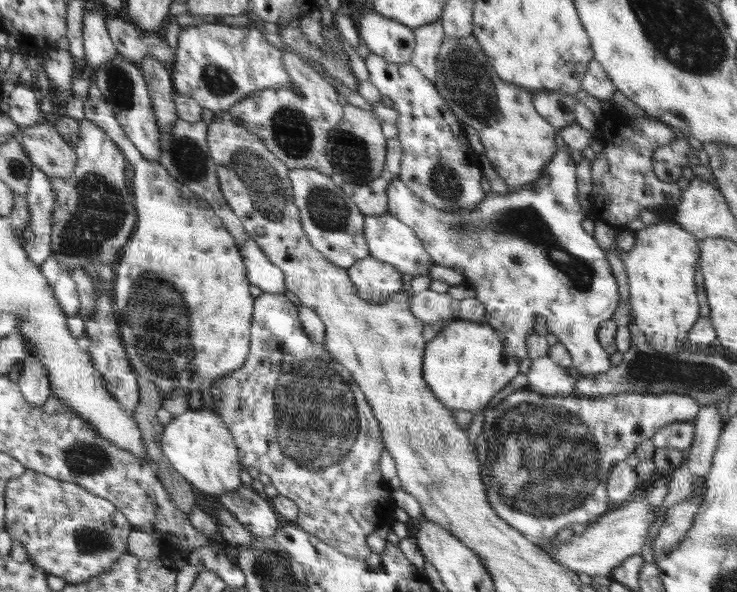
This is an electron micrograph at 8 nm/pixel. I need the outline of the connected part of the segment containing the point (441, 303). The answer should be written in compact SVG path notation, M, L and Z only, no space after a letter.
M426 289L423 292L412 293L409 299L410 313L418 317L425 324L440 320L457 320L454 316L457 303L450 299L447 294L439 294Z

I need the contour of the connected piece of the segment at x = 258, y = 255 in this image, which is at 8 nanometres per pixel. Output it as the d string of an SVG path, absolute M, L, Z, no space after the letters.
M248 238L239 248L246 267L246 276L251 285L258 286L269 294L286 293L285 276L282 270L266 257L264 251Z

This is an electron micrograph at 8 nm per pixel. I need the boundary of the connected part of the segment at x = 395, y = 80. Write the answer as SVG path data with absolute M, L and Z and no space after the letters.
M371 52L365 58L365 64L372 84L394 102L398 112L397 138L404 151L399 179L423 202L439 210L473 210L485 196L481 186L482 166L478 153L468 142L464 125L448 108L434 83L409 62L386 62Z

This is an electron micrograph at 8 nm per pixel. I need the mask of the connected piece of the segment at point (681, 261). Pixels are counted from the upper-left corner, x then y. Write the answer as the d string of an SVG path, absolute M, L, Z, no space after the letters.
M675 220L650 224L634 237L634 246L624 259L634 322L649 337L655 351L669 355L680 353L688 347L688 331L700 316L694 281L700 240Z

